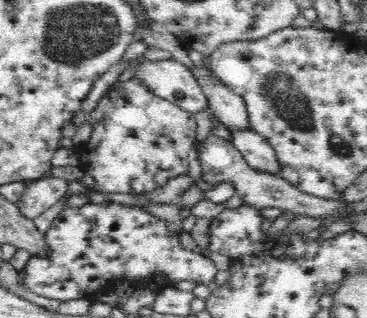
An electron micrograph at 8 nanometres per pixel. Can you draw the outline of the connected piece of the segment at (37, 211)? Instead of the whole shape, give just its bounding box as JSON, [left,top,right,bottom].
[17,175,69,219]

